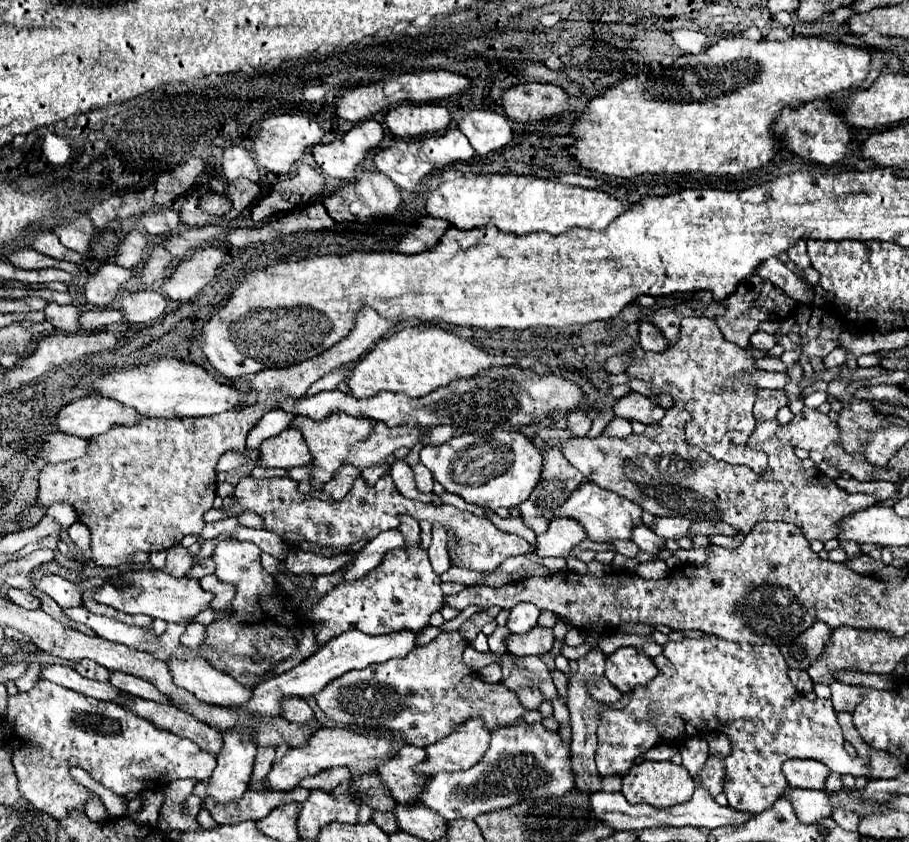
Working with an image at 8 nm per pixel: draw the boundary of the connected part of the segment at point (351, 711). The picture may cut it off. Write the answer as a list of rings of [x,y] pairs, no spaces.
[[[443,631],[429,645],[415,647],[403,659],[373,663],[333,679],[315,695],[319,709],[335,723],[355,725],[371,731],[387,731],[393,739],[427,747],[449,735],[471,717],[483,719],[487,729],[513,725],[527,711],[517,695],[503,683],[485,683],[463,663],[467,641],[459,631]]]

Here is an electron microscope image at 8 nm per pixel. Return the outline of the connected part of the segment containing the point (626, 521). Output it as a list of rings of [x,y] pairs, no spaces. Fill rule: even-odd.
[[[583,483],[569,499],[555,511],[555,517],[571,517],[583,523],[587,537],[591,541],[611,541],[611,539],[631,539],[631,531],[635,525],[641,523],[641,507],[637,503],[631,503],[623,497],[619,497],[613,491],[601,489],[595,483]]]

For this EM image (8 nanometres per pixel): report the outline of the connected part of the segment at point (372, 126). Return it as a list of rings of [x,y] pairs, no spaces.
[[[367,119],[347,131],[341,139],[313,147],[313,159],[327,175],[341,181],[353,181],[363,169],[365,155],[377,149],[383,137],[385,131],[381,123]]]

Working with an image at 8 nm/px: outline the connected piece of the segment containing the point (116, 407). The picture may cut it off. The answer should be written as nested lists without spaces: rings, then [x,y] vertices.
[[[89,395],[63,405],[57,413],[57,431],[91,439],[109,431],[111,425],[133,425],[141,419],[133,409],[105,399],[101,395]]]

